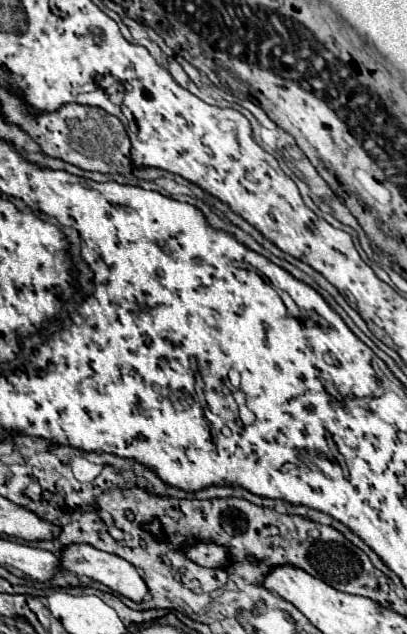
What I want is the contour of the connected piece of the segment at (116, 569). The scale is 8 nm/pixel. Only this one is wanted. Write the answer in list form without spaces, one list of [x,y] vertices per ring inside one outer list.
[[[65,545],[59,551],[59,563],[61,563],[61,569],[77,573],[77,575],[87,575],[87,577],[107,585],[115,593],[121,593],[121,595],[125,595],[125,597],[129,597],[129,599],[133,599],[137,603],[143,601],[145,595],[147,595],[147,585],[141,579],[141,575],[135,571],[133,565],[129,565],[125,559],[121,559],[117,555],[93,549],[91,545]]]

